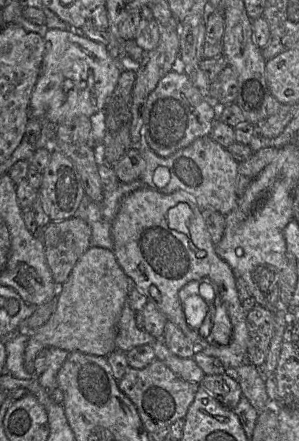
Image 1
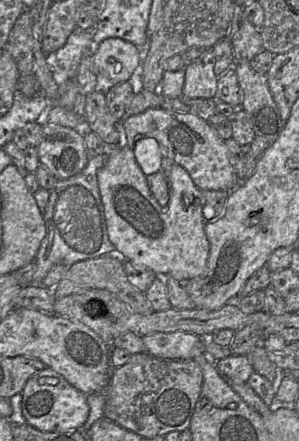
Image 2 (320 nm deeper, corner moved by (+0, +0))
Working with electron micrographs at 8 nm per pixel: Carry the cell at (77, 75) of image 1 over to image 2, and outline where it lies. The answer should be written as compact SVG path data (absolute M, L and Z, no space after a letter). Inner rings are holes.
M108 38L95 46L93 64L96 74L106 76L114 85L134 80L139 75L143 50L121 38Z

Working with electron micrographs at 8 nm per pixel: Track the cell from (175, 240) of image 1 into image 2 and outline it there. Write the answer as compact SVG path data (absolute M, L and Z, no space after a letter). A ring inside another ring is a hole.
M121 121L116 125L120 135L120 145L108 146L105 164L98 171L98 189L104 207L104 214L109 240L114 247L134 266L144 266L152 270L157 276L172 276L176 279L191 280L201 276L207 267L210 244L205 233L206 220L203 216L205 199L202 191L195 185L185 168L173 164L165 173L146 176L139 166L133 150L128 145L122 145L124 129ZM163 176L169 185L168 202L161 205L152 194L150 179Z

